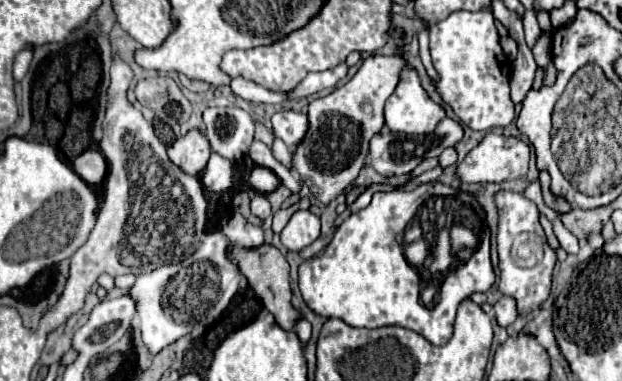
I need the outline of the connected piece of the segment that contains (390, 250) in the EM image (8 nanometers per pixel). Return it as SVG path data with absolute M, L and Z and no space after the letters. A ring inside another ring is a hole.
M427 181L411 191L401 187L389 193L375 193L369 207L349 215L335 231L335 237L323 255L303 261L299 267L299 289L305 303L321 317L339 317L351 327L385 327L401 325L417 331L433 345L443 345L451 339L453 319L459 303L475 291L487 291L495 283L495 273L489 257L489 235L479 241L471 259L453 271L447 271L439 287L439 305L425 307L419 299L421 277L403 255L403 231L413 221L419 205L433 195L435 183Z

